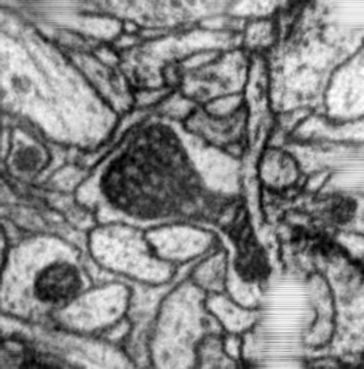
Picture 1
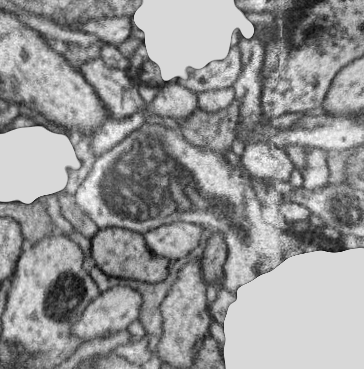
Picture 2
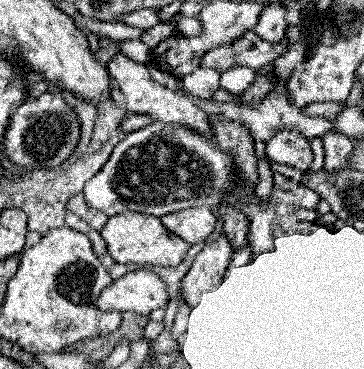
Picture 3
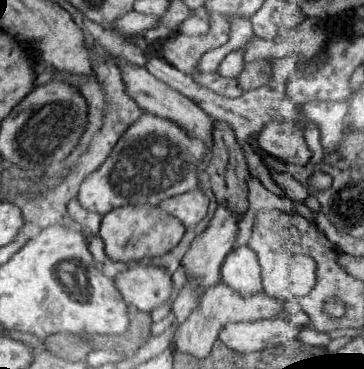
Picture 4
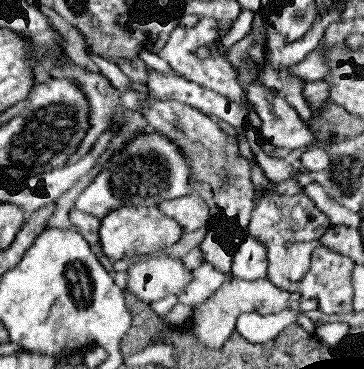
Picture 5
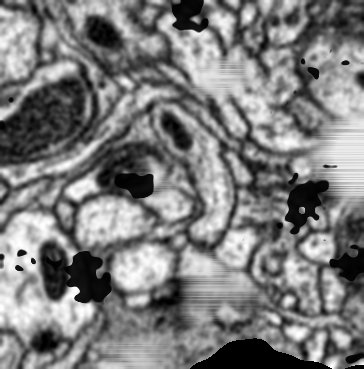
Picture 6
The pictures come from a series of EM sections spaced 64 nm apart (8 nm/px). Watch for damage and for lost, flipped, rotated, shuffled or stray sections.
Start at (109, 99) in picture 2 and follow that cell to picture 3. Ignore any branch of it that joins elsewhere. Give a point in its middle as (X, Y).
(142, 96)

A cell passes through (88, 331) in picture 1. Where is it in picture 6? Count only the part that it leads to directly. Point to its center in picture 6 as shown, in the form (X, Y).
(144, 267)

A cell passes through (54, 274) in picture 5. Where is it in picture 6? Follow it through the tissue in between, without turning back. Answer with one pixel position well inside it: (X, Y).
(37, 279)

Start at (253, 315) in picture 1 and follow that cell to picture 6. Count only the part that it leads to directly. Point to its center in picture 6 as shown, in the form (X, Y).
(235, 251)

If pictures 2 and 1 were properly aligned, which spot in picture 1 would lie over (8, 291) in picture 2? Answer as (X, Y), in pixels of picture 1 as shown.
(0, 277)

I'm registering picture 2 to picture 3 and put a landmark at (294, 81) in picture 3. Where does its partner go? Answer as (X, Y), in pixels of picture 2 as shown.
(273, 93)

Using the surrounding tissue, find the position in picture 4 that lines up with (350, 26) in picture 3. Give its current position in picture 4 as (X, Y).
(347, 31)

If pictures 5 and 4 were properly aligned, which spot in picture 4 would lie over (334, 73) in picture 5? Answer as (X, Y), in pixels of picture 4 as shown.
(345, 94)

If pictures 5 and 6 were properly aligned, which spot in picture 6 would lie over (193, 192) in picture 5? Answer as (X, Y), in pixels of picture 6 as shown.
(178, 188)

